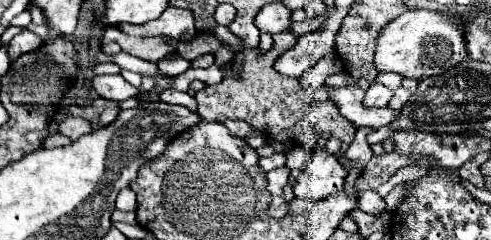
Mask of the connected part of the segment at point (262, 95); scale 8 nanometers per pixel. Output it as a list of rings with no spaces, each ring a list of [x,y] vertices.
[[[290,29],[275,34],[273,40],[273,48],[268,54],[254,58],[258,52],[258,48],[254,48],[254,50],[250,50],[250,54],[244,54],[242,58],[238,56],[236,62],[232,66],[228,66],[236,74],[242,76],[240,80],[224,78],[218,86],[206,86],[202,92],[198,92],[196,94],[198,114],[204,120],[220,120],[220,122],[224,122],[228,118],[244,120],[250,126],[254,126],[256,130],[260,130],[264,134],[272,134],[272,138],[278,138],[278,136],[282,138],[282,134],[284,134],[284,136],[296,140],[304,132],[314,132],[314,134],[336,136],[342,142],[352,142],[356,126],[350,126],[350,122],[346,122],[346,118],[342,118],[338,114],[338,110],[334,110],[334,104],[328,100],[326,86],[322,86],[318,92],[312,94],[308,90],[302,90],[300,80],[282,76],[274,70],[275,58],[291,49],[297,42]]]

